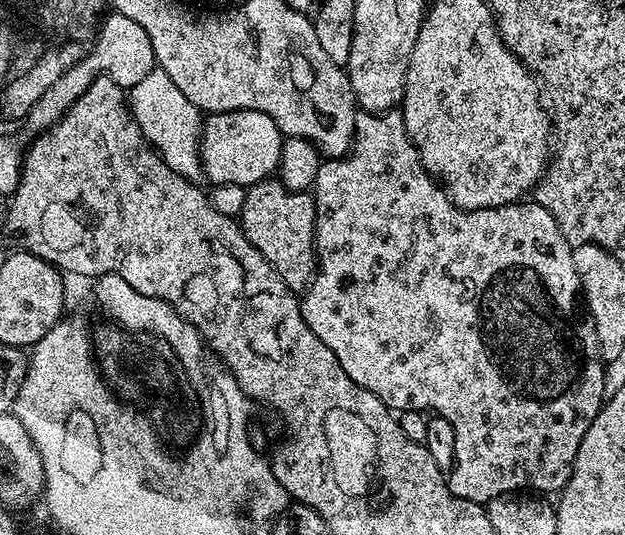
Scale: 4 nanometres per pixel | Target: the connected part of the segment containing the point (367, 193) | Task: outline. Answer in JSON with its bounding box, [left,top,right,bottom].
[301,109,609,505]

